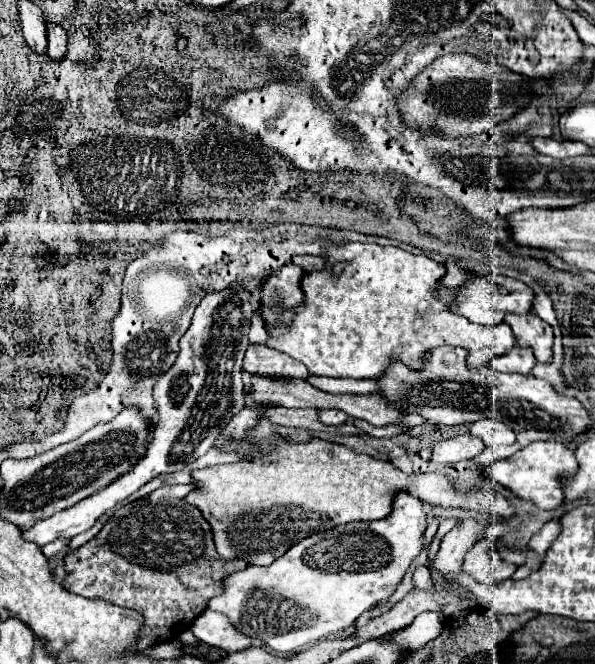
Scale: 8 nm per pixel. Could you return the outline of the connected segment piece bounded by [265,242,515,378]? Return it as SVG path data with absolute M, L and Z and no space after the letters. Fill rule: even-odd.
M327 242L325 252L325 270L303 274L303 302L293 308L289 330L285 334L269 334L265 342L265 346L303 362L309 374L379 378L393 360L421 370L425 354L437 346L465 348L469 352L469 368L479 368L515 346L515 336L507 324L477 326L449 310L457 288L439 284L447 272L445 264L423 254L415 256L397 246L365 242ZM337 262L345 264L341 274L333 274Z

